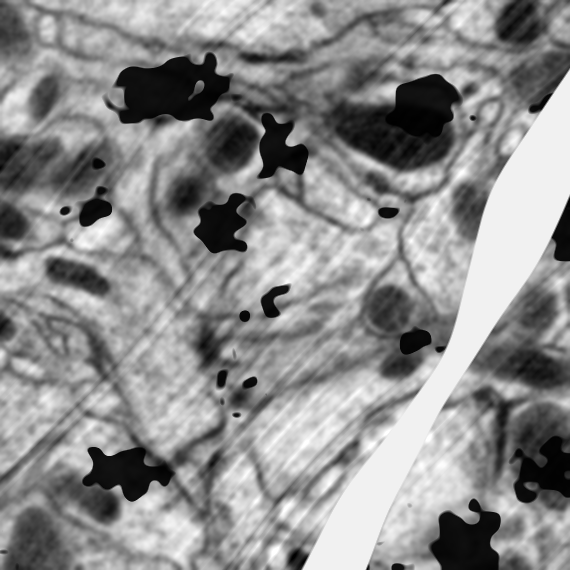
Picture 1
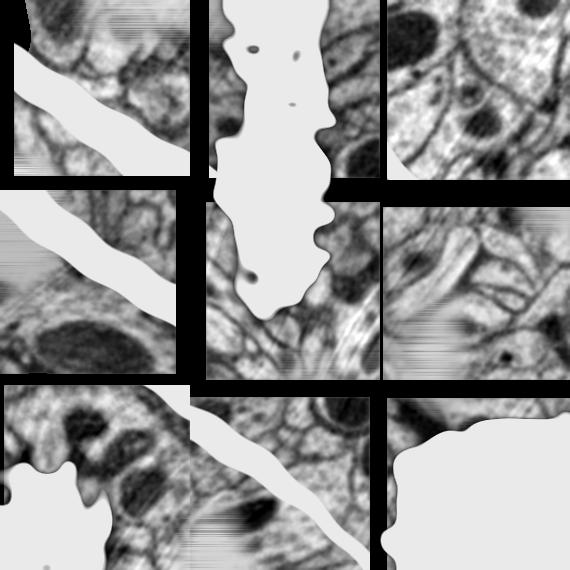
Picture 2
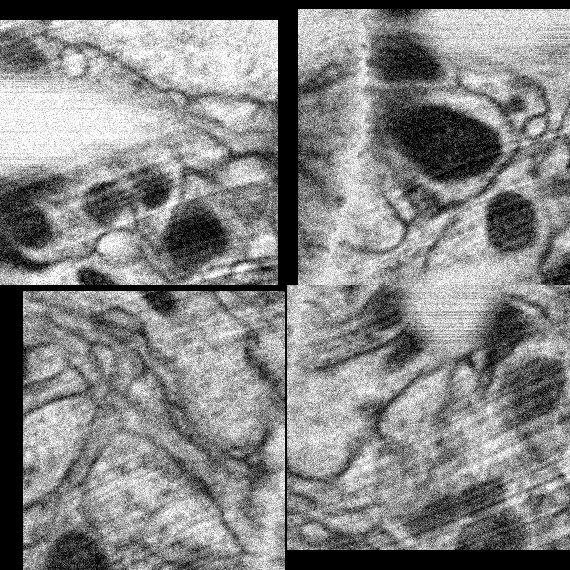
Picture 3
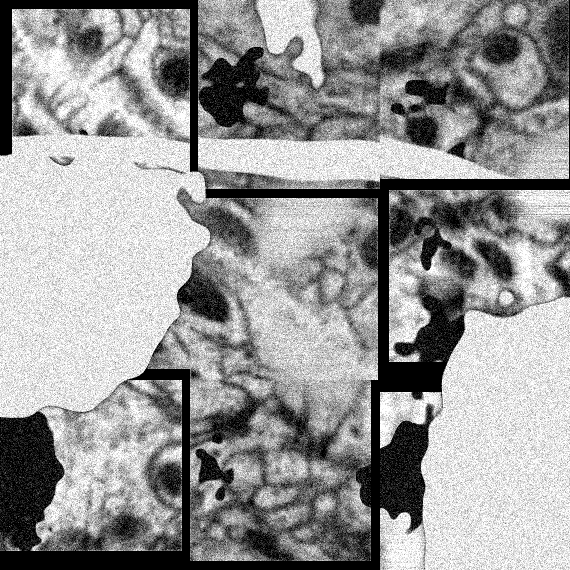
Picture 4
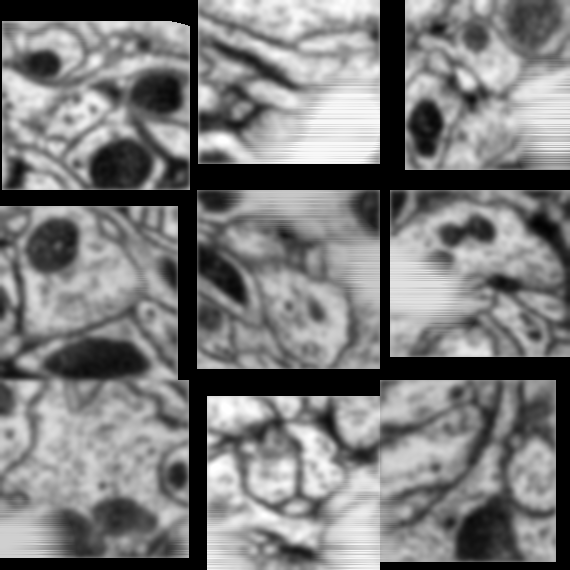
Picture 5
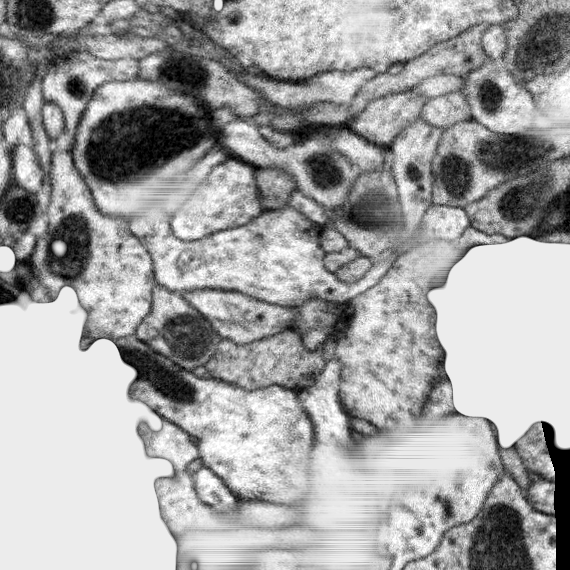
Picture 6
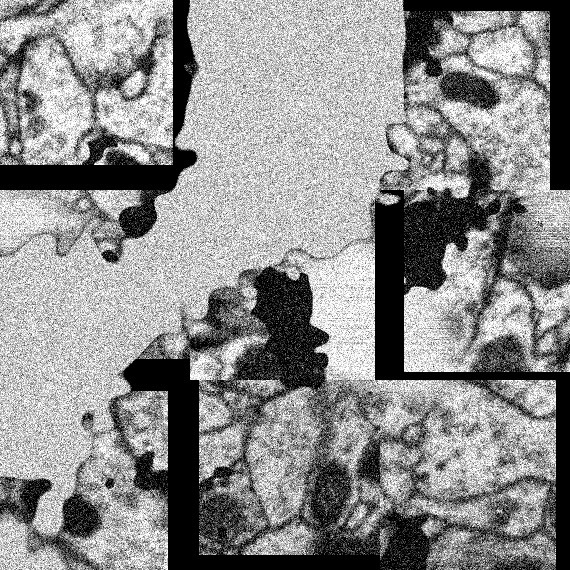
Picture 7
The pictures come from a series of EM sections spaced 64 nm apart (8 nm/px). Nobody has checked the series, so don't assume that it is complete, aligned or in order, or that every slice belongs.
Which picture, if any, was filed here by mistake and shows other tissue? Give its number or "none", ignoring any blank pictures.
none

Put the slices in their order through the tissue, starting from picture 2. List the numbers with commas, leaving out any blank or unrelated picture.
2, 4, 5, 3, 6, 1, 7

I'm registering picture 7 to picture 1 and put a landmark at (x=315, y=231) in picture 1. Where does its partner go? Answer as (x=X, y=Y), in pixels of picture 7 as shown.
(x=496, y=416)

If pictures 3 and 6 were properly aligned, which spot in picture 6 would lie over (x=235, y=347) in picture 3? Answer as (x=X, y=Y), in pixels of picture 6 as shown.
(x=363, y=314)

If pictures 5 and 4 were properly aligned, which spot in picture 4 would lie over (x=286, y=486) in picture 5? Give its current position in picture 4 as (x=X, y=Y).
(x=257, y=477)

